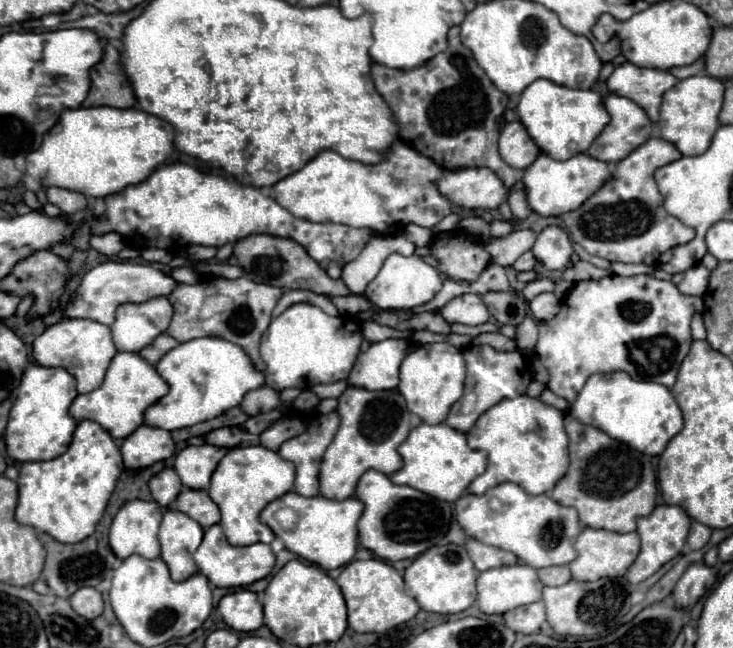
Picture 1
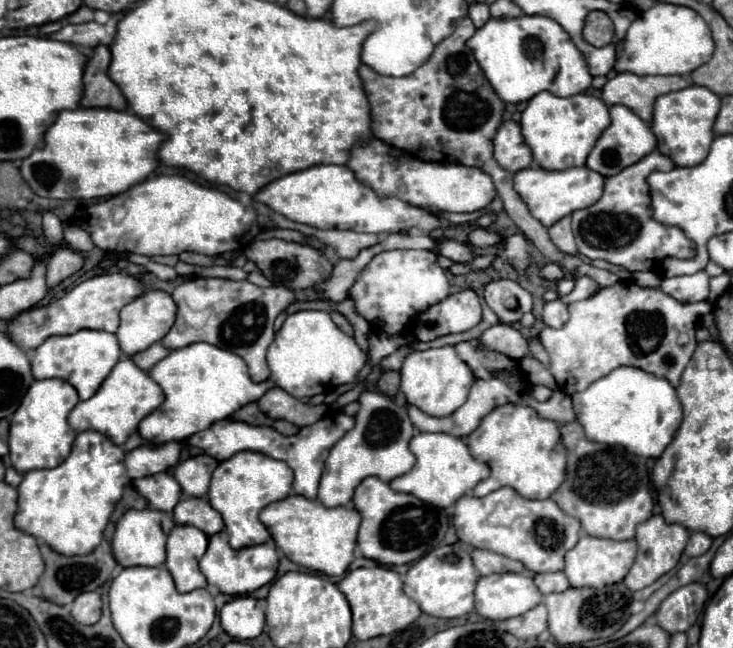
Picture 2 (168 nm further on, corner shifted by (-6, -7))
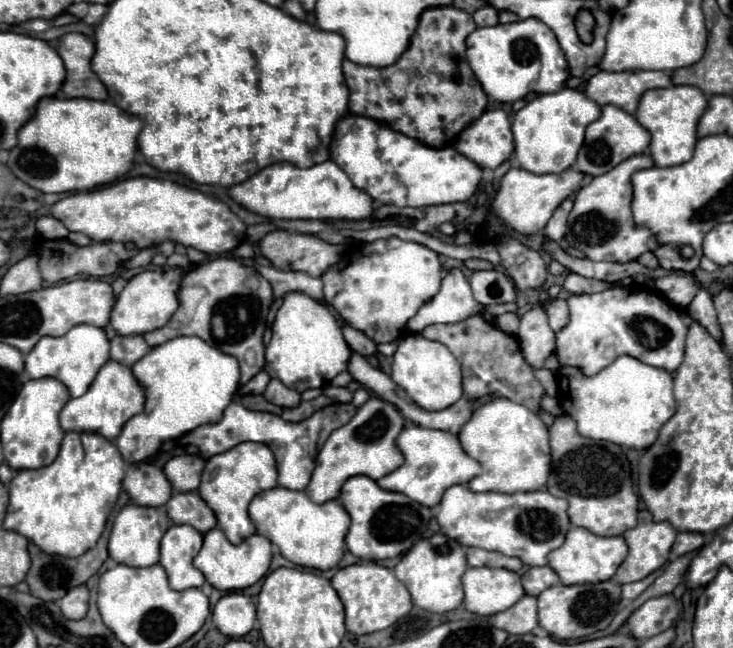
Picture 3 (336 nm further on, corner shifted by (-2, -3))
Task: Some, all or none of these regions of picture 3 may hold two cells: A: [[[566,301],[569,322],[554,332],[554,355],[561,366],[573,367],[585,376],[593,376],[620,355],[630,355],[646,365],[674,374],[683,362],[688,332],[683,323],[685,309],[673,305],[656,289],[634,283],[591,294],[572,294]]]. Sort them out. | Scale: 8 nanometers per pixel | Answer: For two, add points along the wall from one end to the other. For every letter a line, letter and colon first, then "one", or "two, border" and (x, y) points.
A: one

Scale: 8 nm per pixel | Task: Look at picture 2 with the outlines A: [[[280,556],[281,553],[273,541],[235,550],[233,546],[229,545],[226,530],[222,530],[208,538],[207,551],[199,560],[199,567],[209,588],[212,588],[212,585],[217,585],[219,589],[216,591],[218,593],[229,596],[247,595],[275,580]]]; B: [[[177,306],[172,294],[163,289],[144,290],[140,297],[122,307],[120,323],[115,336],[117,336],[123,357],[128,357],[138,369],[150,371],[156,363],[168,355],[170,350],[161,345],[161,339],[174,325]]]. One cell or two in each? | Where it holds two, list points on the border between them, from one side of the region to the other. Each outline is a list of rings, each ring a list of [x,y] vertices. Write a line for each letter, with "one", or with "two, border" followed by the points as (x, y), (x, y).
A: one
B: two, border (159, 342), (153, 342), (130, 358)

